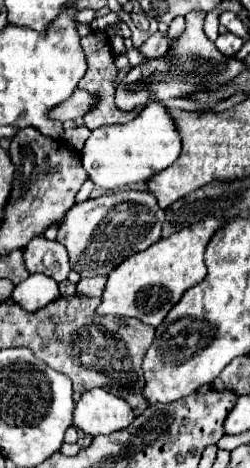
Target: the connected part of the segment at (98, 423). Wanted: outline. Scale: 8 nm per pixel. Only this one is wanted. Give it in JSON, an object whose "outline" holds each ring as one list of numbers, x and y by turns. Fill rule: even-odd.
{"outline":[[91,389,83,393,75,405,73,425,85,435,109,435,125,429,135,419,131,405,105,389]]}

